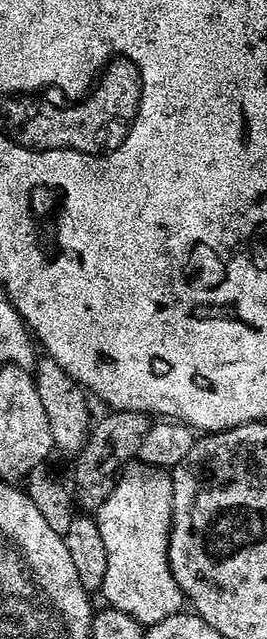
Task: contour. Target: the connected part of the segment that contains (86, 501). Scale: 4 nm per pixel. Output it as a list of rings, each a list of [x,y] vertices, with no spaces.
[[[117,412],[106,413],[108,416],[98,417],[97,423],[87,435],[83,448],[74,457],[75,460],[75,488],[73,484],[73,500],[84,513],[94,514],[109,498],[113,490],[117,473],[123,465],[130,464],[139,455],[141,438],[145,438],[145,430],[153,422],[146,412]]]

